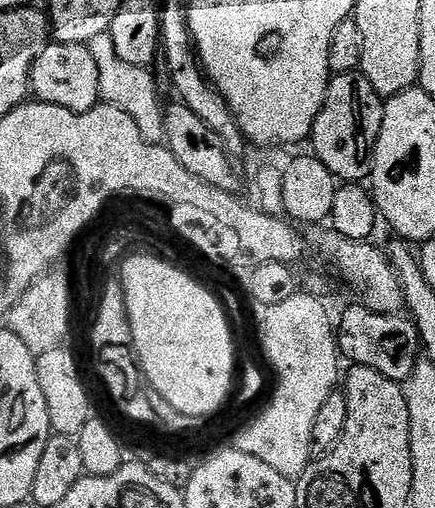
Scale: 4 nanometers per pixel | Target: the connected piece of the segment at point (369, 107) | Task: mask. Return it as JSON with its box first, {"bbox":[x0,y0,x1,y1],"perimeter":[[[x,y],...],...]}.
{"bbox":[313,75,384,185],"perimeter":[[[334,75],[326,91],[326,104],[314,122],[313,154],[335,177],[346,185],[362,185],[374,170],[374,147],[382,128],[384,103],[364,77]]]}

